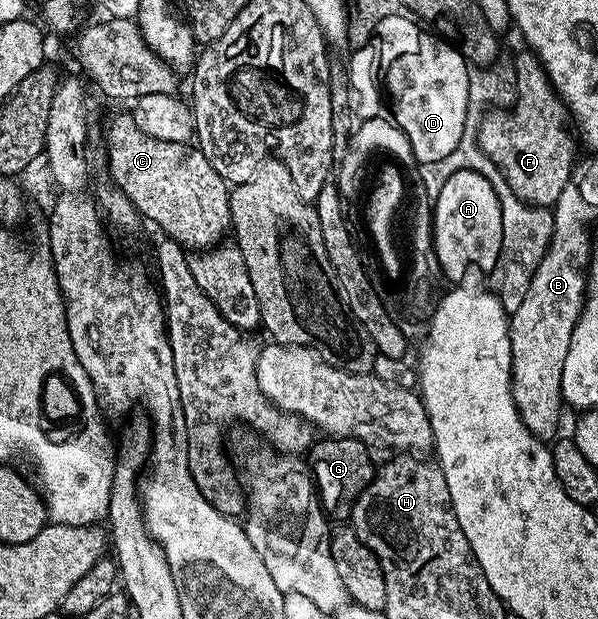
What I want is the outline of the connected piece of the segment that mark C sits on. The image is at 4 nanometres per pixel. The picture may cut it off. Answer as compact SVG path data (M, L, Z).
M133 114L118 115L106 127L106 163L110 166L109 178L136 205L143 220L151 219L162 230L163 236L172 238L186 249L209 249L223 240L231 230L230 193L225 179L212 169L208 157L190 143L160 141L142 131Z

